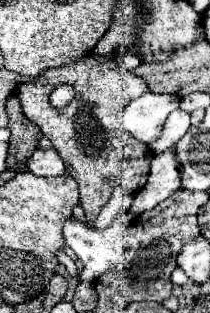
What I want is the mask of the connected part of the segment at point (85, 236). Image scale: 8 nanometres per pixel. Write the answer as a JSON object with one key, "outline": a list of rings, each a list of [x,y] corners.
{"outline":[[[75,218],[65,222],[63,236],[67,246],[77,254],[77,258],[85,264],[83,272],[79,274],[81,280],[95,282],[101,274],[105,274],[109,268],[119,264],[119,258],[115,256],[113,242],[109,230],[91,230],[77,222]]]}

